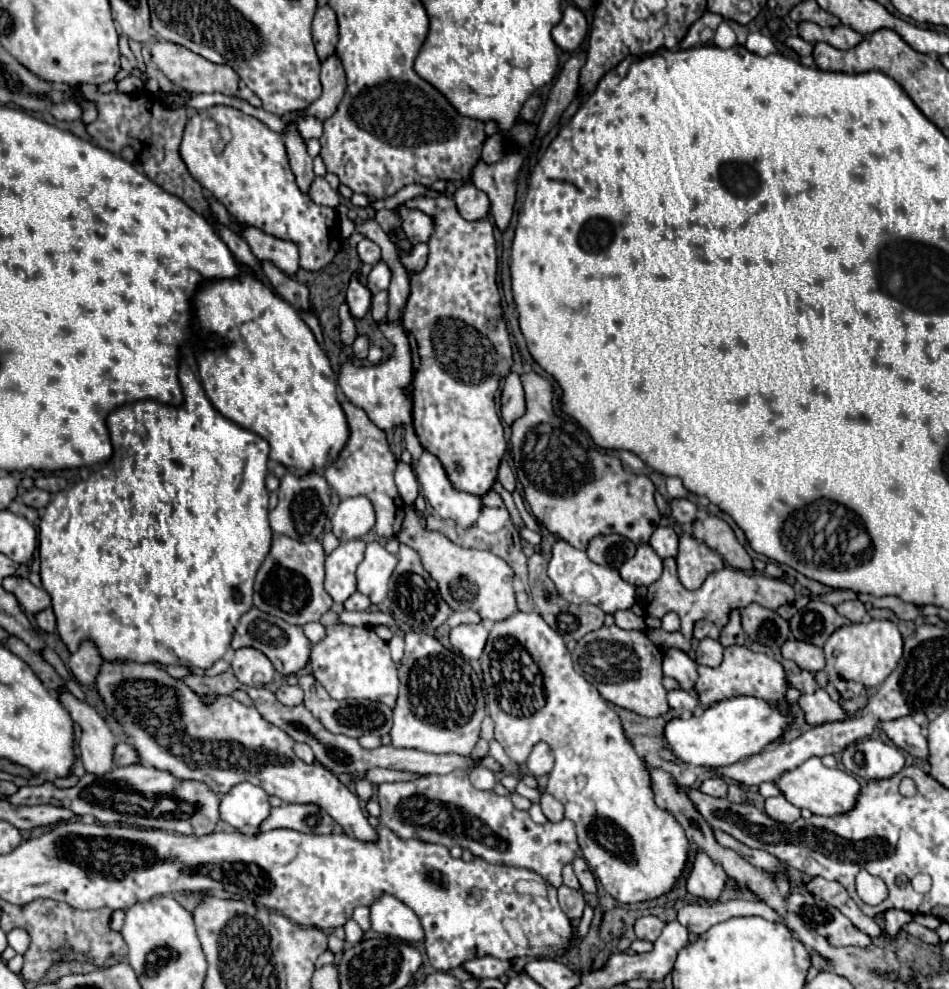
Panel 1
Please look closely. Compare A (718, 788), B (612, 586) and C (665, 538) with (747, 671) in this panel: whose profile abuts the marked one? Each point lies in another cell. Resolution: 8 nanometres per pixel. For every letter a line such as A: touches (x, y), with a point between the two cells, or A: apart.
A: apart
B: apart
C: apart

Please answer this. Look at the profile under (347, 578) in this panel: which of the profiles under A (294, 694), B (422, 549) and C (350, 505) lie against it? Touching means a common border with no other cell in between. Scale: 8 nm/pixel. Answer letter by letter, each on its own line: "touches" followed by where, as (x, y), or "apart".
A: apart
B: apart
C: touches (353, 538)

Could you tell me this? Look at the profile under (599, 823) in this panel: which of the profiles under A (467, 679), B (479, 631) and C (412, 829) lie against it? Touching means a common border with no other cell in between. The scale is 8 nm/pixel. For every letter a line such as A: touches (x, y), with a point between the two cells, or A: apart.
A: touches (485, 697)
B: touches (484, 646)
C: touches (575, 832)

